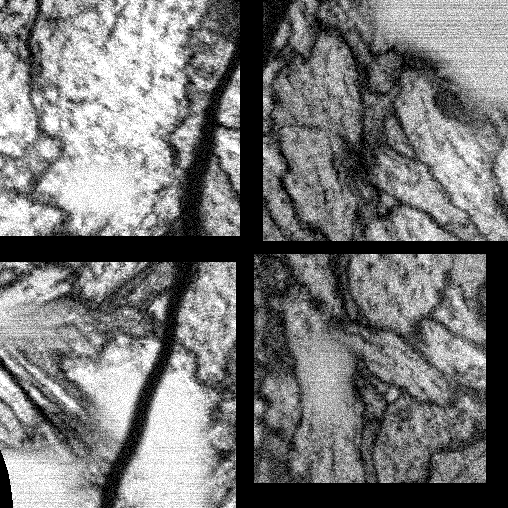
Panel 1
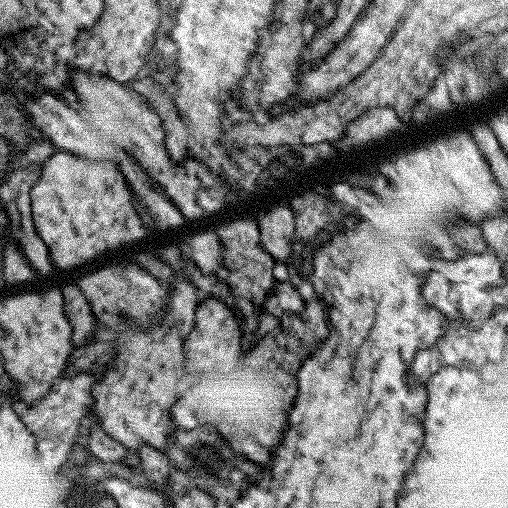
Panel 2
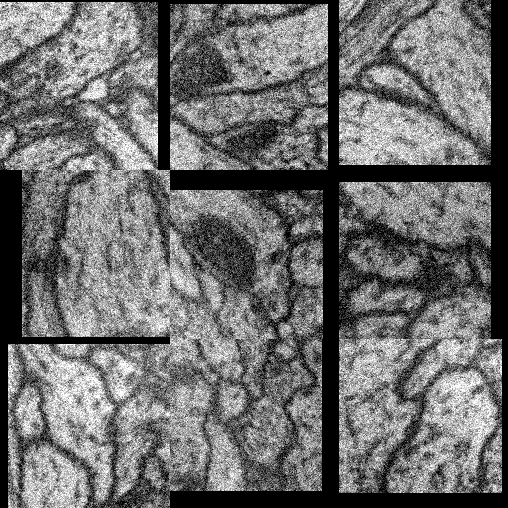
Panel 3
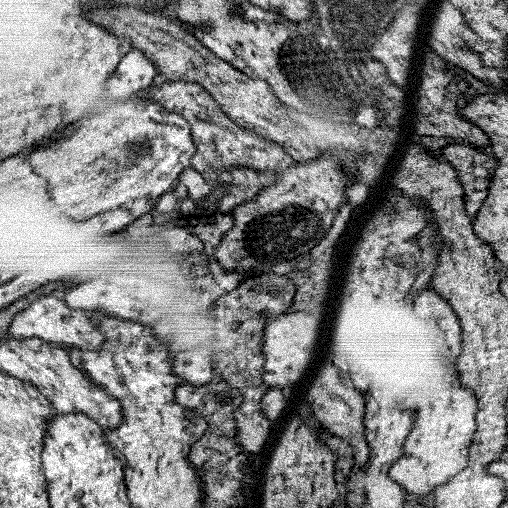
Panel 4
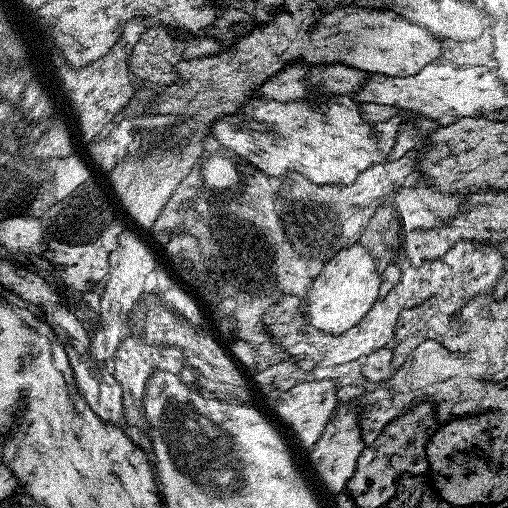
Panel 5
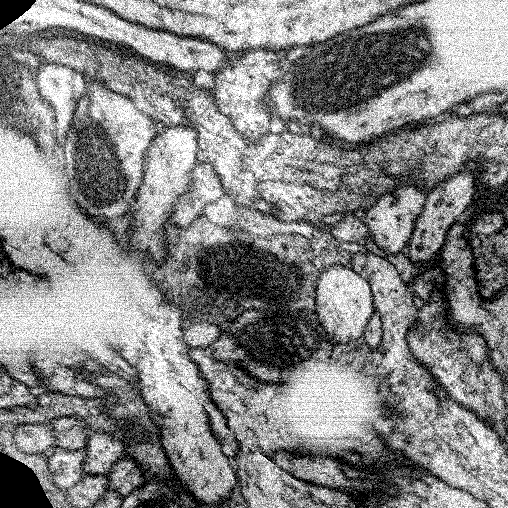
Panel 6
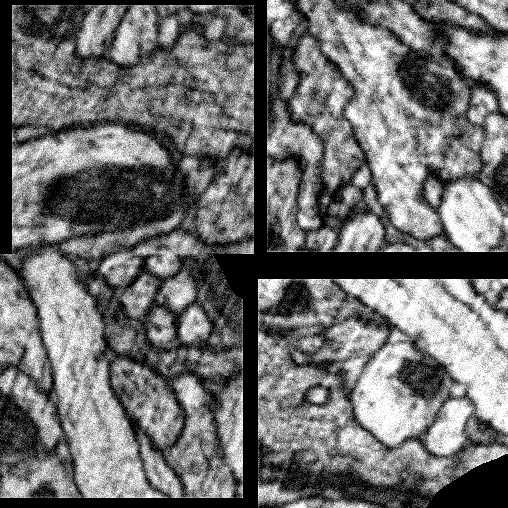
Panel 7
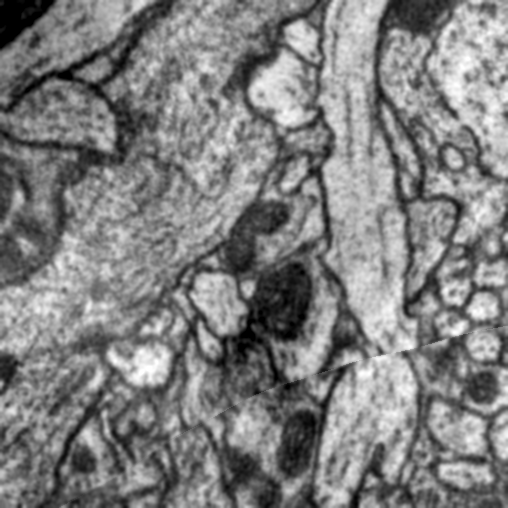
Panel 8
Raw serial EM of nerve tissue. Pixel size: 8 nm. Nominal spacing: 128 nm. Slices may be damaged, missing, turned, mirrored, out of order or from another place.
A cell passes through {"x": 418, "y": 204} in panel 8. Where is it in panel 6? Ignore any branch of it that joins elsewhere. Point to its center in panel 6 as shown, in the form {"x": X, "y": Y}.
{"x": 55, "y": 361}

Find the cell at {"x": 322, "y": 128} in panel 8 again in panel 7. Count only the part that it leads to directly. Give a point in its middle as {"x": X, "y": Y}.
{"x": 351, "y": 338}

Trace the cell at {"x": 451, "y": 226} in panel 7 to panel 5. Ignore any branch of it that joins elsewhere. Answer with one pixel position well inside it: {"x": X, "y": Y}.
{"x": 345, "y": 292}

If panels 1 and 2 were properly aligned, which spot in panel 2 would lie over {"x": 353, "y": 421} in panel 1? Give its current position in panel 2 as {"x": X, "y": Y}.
{"x": 174, "y": 43}

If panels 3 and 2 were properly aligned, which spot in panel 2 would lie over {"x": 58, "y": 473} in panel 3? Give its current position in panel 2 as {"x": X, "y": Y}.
{"x": 12, "y": 406}

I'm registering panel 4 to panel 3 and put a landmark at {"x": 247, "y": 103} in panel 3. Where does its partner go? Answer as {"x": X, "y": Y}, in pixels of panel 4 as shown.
{"x": 265, "y": 98}

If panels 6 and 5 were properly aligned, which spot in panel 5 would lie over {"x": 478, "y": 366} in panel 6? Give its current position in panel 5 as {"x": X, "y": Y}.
{"x": 464, "y": 304}

